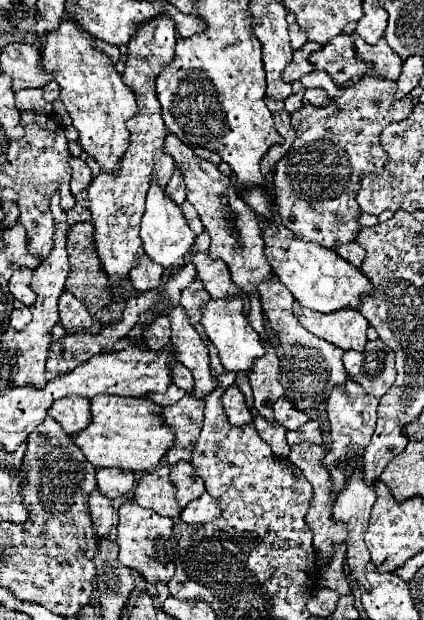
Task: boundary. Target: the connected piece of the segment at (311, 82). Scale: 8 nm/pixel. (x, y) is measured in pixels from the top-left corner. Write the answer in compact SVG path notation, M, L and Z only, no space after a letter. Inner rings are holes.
M313 70L313 72L309 72L309 74L305 74L301 78L301 82L303 82L305 88L323 88L331 96L335 96L335 90L337 90L335 82L325 74L325 70Z

